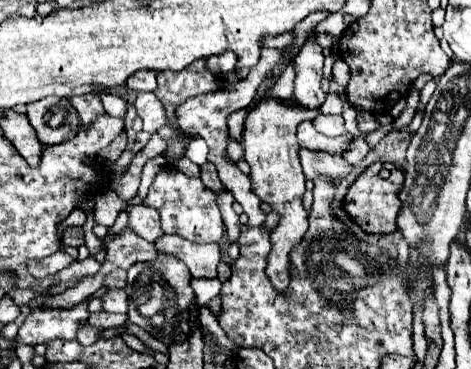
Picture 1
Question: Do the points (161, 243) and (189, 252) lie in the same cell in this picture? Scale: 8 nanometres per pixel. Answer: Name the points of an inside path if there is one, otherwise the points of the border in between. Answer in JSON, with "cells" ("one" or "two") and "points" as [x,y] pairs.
{"cells":"one","points":[[175,249]]}

